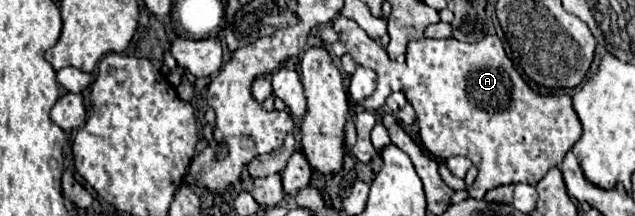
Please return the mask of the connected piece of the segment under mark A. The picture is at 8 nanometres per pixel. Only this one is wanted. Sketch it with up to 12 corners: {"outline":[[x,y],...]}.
{"outline":[[332,21],[380,87],[400,89],[430,155],[478,167],[469,197],[536,185],[582,135],[496,35],[416,39],[392,61]]}

